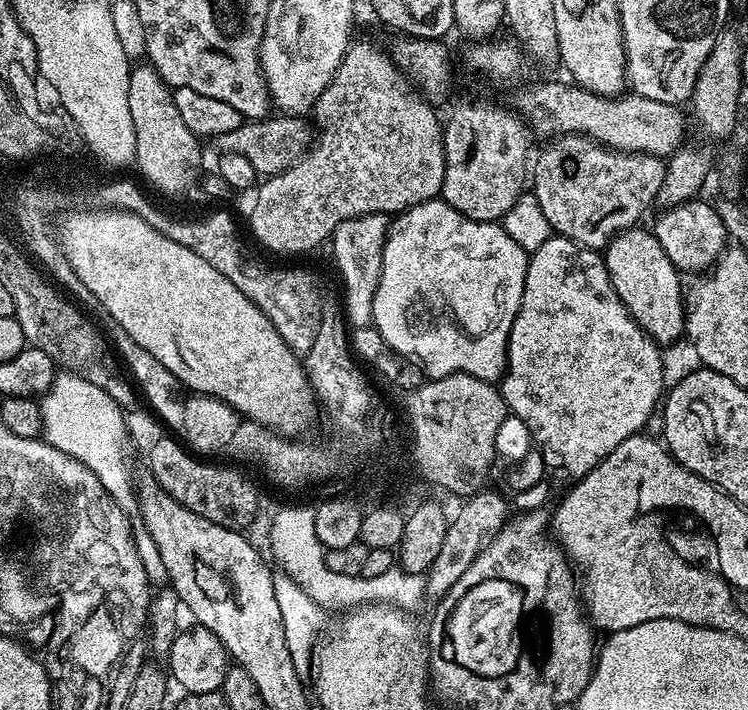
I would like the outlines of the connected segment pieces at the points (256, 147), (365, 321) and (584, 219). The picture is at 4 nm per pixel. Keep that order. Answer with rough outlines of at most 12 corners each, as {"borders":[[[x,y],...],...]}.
{"borders":[[[300,114],[241,122],[215,137],[257,177],[281,176],[314,143]],[[387,215],[343,220],[331,234],[353,329],[372,324]],[[577,132],[535,157],[546,222],[600,250],[655,205],[666,167]]]}

